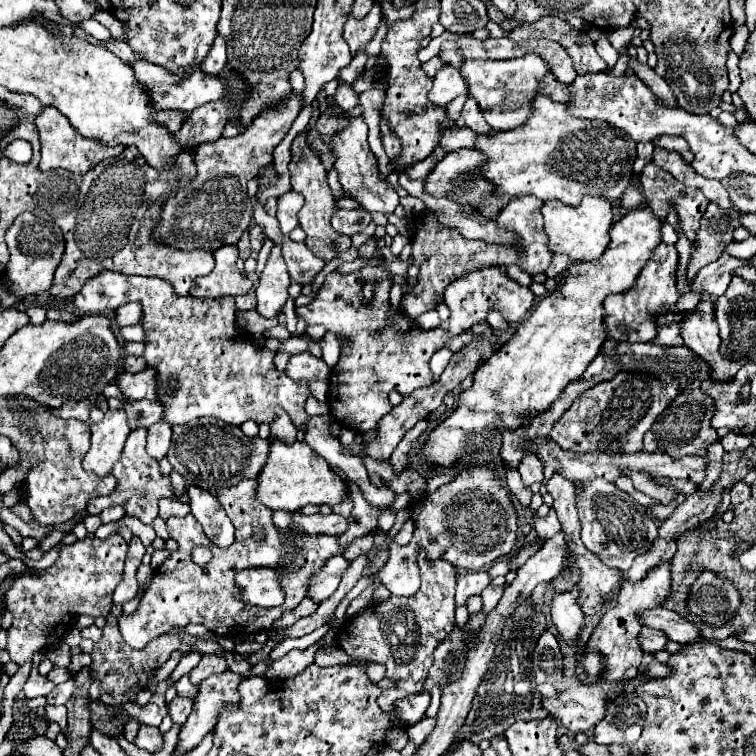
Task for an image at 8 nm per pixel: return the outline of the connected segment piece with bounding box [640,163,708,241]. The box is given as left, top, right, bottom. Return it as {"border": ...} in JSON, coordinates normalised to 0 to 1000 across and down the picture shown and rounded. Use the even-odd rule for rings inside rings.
{"border":[[[857,216],[857,221],[852,221],[852,229],[847,229],[847,242],[852,247],[852,261],[854,261],[854,269],[862,276],[862,282],[870,290],[881,290],[884,276],[892,274],[894,284],[897,284],[897,295],[899,295],[905,311],[913,319],[921,319],[926,290],[929,290],[929,284],[931,284],[931,279],[937,274],[937,263],[931,261],[931,255],[926,255],[923,250],[915,250],[915,247],[905,247],[884,226],[878,226],[876,221],[870,221],[865,216]]]}

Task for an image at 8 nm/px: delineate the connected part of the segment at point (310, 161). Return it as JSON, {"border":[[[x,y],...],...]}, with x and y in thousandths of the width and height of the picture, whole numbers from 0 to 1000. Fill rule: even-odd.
{"border":[[[394,179],[386,189],[386,213],[384,213],[384,229],[386,229],[386,250],[399,255],[402,261],[402,271],[394,282],[397,284],[397,300],[405,306],[405,327],[413,329],[415,337],[421,337],[429,345],[439,345],[447,335],[463,329],[463,313],[450,311],[439,303],[437,290],[442,282],[442,261],[439,253],[434,247],[434,237],[431,237],[431,224],[426,221],[426,213],[421,208],[421,202],[410,200],[407,189],[405,189],[405,179]]]}

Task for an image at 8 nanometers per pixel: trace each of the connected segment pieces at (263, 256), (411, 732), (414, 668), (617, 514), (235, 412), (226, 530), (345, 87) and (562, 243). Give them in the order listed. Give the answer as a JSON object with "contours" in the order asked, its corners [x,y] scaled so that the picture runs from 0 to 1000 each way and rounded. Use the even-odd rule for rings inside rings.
{"contours":[[[[352,315],[349,324],[347,329],[344,331],[341,340],[340,340],[339,360],[341,362],[344,362],[348,358],[349,353],[352,352],[354,340],[357,337],[357,332],[361,325],[362,325],[362,321],[360,320],[360,317],[357,317],[356,315]]],[[[563,948],[561,954],[540,962],[540,964],[537,964],[540,980],[545,980],[548,985],[556,985],[556,983],[566,975],[566,970],[574,964],[574,956],[577,956],[577,951],[566,951],[566,948]]],[[[569,742],[569,755],[561,753],[561,771],[556,792],[513,792],[500,800],[489,800],[468,821],[460,821],[455,840],[447,837],[447,853],[463,869],[484,869],[511,882],[511,898],[519,898],[526,911],[550,919],[561,917],[561,901],[566,885],[574,877],[571,861],[587,848],[601,832],[601,784],[603,758],[593,742]],[[542,811],[548,824],[542,824]]],[[[799,634],[786,636],[767,636],[759,639],[762,649],[762,673],[770,692],[770,716],[772,721],[804,750],[817,750],[820,755],[828,755],[836,742],[854,731],[870,705],[870,697],[857,684],[854,673],[841,665],[828,649],[820,649],[812,644],[812,639],[804,639]]],[[[132,361],[124,372],[114,372],[111,382],[101,390],[101,411],[103,417],[140,417],[172,398],[188,403],[185,430],[193,438],[188,475],[206,491],[206,522],[217,536],[214,554],[220,560],[243,562],[265,552],[283,552],[302,562],[320,562],[328,554],[357,560],[362,554],[362,541],[373,538],[386,560],[402,570],[402,583],[434,612],[452,620],[479,647],[481,660],[492,665],[492,671],[511,673],[521,665],[524,652],[513,644],[495,644],[481,612],[452,597],[447,578],[439,575],[437,549],[405,549],[402,533],[410,525],[407,509],[397,509],[368,491],[360,464],[317,446],[317,438],[307,430],[312,425],[310,393],[233,393],[230,382],[209,366]]],[[[249,642],[246,652],[251,655],[249,663],[251,663],[254,681],[267,694],[272,710],[283,716],[283,721],[304,724],[310,718],[310,694],[291,673],[291,665],[286,663],[286,657],[257,642]]],[[[451,108],[446,115],[440,134],[448,140],[448,134],[452,135],[452,146],[460,148],[475,139],[474,124],[467,119],[466,114],[458,108]]],[[[770,261],[762,274],[751,274],[743,266],[722,266],[717,274],[720,306],[725,311],[725,329],[730,335],[746,335],[757,345],[778,345],[794,340],[807,319],[810,271],[796,261]]]]}

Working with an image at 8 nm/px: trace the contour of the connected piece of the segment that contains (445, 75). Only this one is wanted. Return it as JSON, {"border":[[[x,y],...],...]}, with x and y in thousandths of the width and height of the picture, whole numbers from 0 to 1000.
{"border":[[[590,86],[577,97],[574,112],[566,120],[566,131],[571,139],[587,142],[606,126],[614,126],[614,104],[608,102],[606,91]]]}

